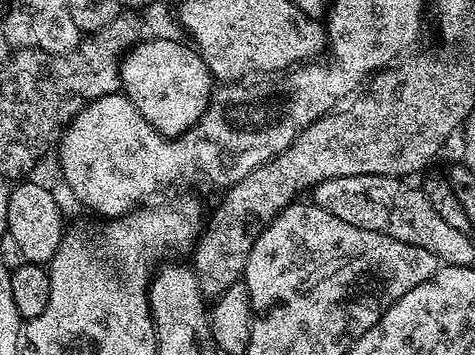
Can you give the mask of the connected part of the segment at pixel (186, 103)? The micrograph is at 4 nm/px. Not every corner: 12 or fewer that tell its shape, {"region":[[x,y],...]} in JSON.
{"region":[[168,36],[123,55],[122,93],[166,138],[210,105],[211,70]]}

